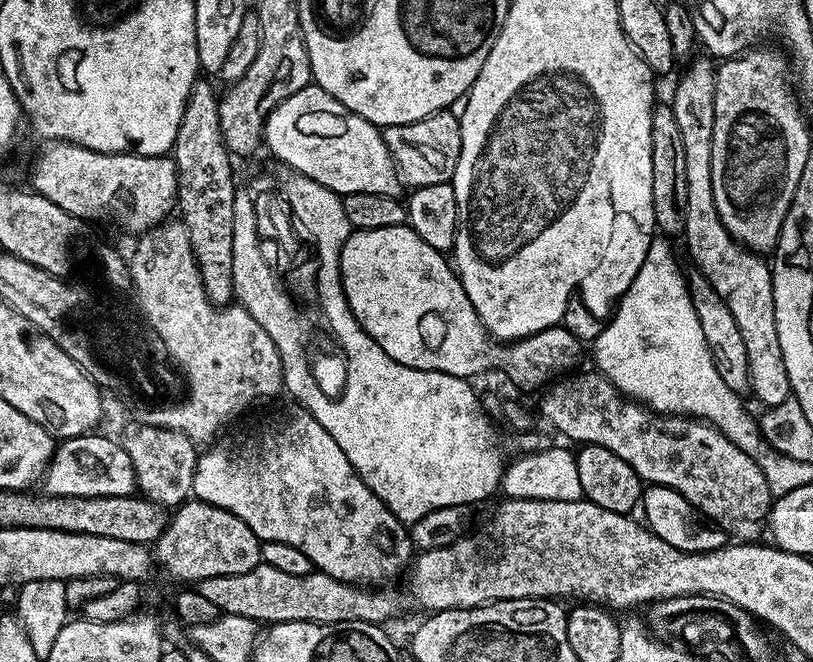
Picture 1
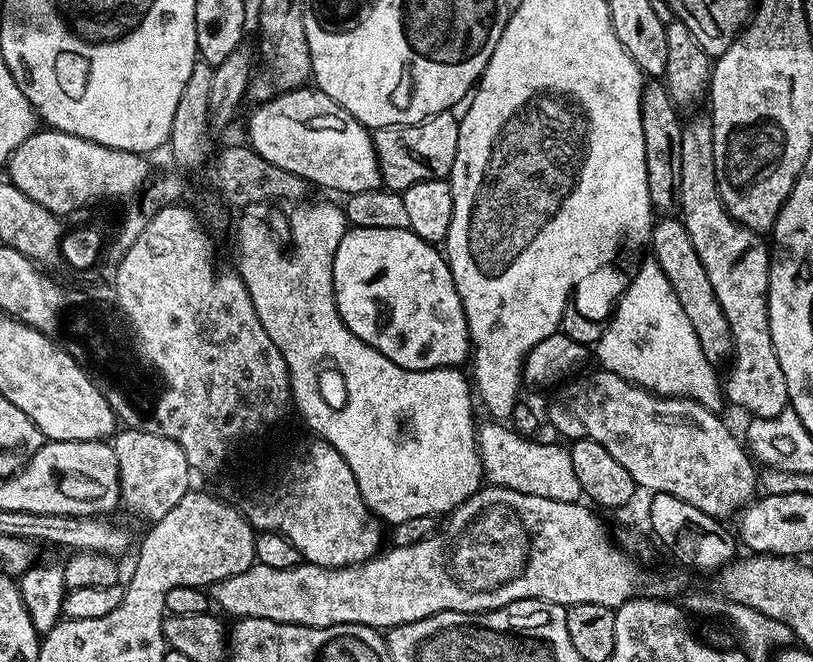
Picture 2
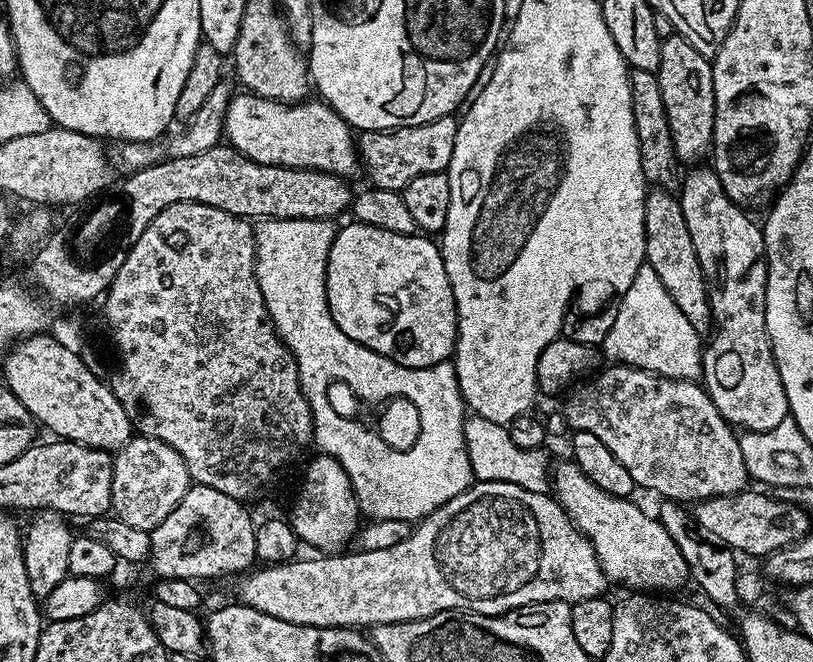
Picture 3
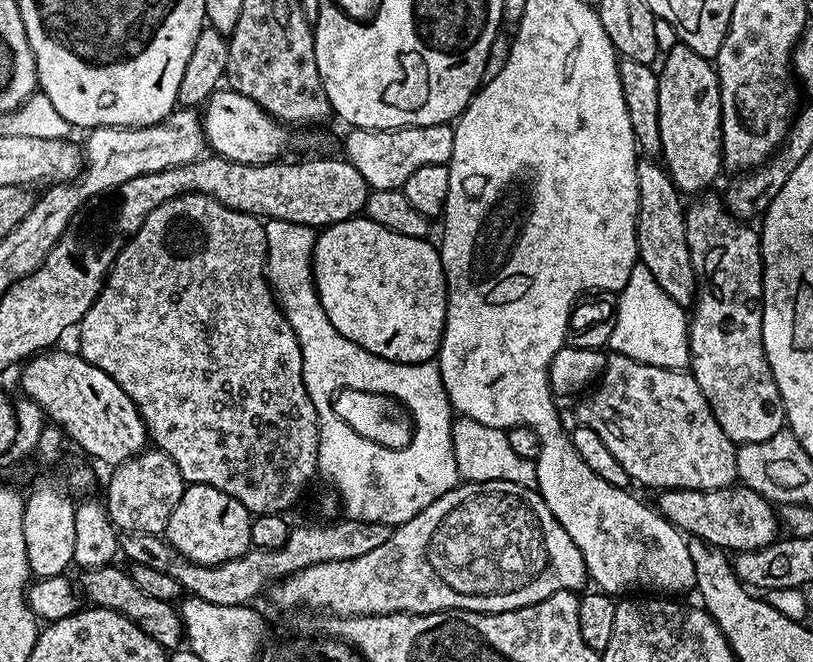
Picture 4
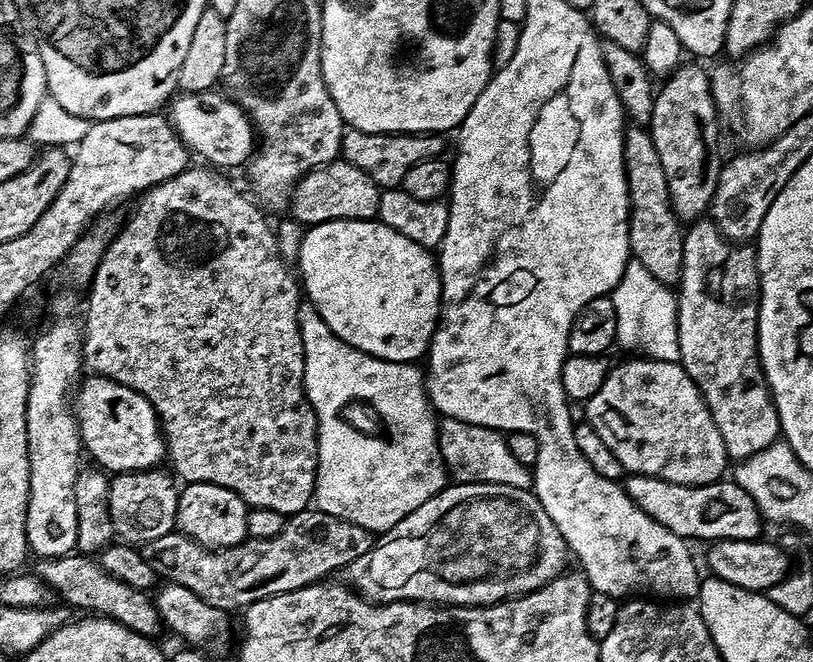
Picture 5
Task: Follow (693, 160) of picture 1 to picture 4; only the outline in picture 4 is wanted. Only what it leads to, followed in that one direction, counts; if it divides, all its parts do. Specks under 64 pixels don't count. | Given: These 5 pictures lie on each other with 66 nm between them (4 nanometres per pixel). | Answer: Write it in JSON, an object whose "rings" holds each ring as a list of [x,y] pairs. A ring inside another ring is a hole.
{"rings":[[[704,194],[693,204],[687,205],[684,213],[684,221],[686,222],[686,242],[690,246],[690,262],[696,271],[696,298],[694,307],[690,312],[690,323],[688,326],[688,359],[690,361],[690,371],[692,377],[698,382],[698,386],[702,390],[702,394],[706,398],[706,402],[712,407],[714,418],[718,422],[718,426],[722,426],[722,430],[732,443],[739,446],[749,444],[750,442],[766,442],[766,438],[774,438],[774,434],[778,434],[785,427],[784,403],[782,402],[782,394],[778,390],[778,382],[774,382],[774,374],[770,370],[770,362],[766,358],[766,350],[762,342],[762,314],[764,313],[764,255],[760,249],[760,232],[757,229],[747,228],[747,223],[741,222],[737,217],[733,216],[727,208],[724,207],[723,199],[719,195],[708,196],[712,194]]]}

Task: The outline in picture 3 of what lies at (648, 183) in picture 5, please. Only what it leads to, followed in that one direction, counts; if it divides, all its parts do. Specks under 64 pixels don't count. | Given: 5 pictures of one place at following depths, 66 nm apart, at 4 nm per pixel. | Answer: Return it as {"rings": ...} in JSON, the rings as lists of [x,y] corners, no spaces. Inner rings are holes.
{"rings":[[[659,186],[653,187],[644,197],[644,259],[654,274],[658,274],[662,286],[666,286],[666,294],[674,298],[674,306],[682,310],[686,322],[690,322],[696,332],[711,333],[713,327],[708,283],[702,274],[698,254],[694,254],[694,242],[690,242],[690,229],[682,215],[682,206],[671,191]]]}

